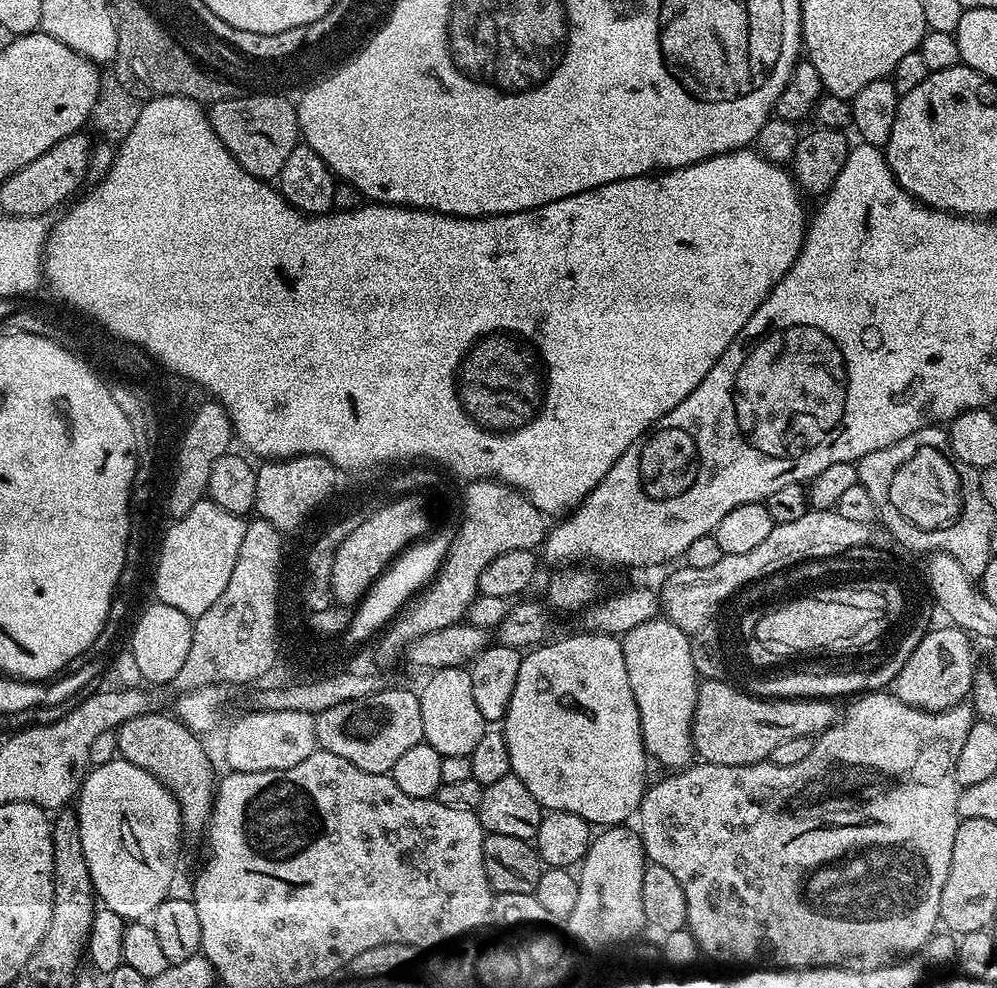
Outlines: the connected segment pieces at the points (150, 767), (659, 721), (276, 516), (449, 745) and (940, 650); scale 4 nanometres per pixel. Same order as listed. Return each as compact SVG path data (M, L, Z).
M147 712L138 718L122 722L122 726L115 731L116 751L119 759L154 774L158 782L170 789L180 807L180 823L185 833L203 833L208 818L212 815L218 772L212 769L212 760L200 741L203 739L191 732L175 715L163 716L162 712Z
M666 618L647 620L624 633L622 654L626 658L626 674L630 677L630 690L634 690L644 748L649 757L655 763L657 760L664 770L687 768L694 760L692 719L698 687L689 633Z
M290 456L287 460L268 460L261 464L264 465L256 468L254 512L256 516L268 516L280 528L292 528L316 500L322 499L324 492L328 492L328 484L332 484L332 472L337 469L325 456Z
M439 668L429 676L424 689L419 689L418 692L422 710L423 743L434 746L440 756L471 756L474 746L478 746L478 741L486 731L486 722L478 711L478 705L474 703L468 668Z
M947 626L948 628L933 627L927 631L918 646L914 647L910 658L906 658L906 666L898 670L894 681L894 694L902 703L911 708L921 708L923 712L945 712L956 704L965 703L972 690L972 679L978 671L976 665L976 652L972 649L973 637L961 628Z

